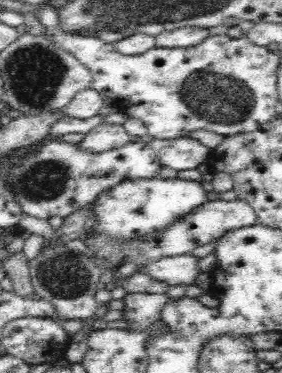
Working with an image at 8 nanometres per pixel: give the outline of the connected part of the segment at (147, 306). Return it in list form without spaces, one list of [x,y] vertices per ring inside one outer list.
[[[129,293],[123,294],[122,300],[124,307],[122,309],[125,320],[129,321],[129,330],[144,330],[159,321],[165,304],[171,299],[167,294],[152,294],[152,293]]]

